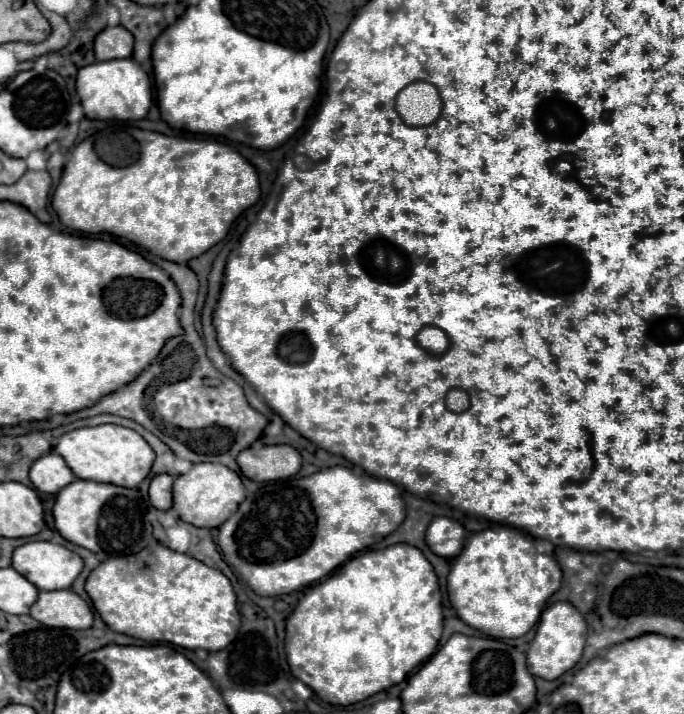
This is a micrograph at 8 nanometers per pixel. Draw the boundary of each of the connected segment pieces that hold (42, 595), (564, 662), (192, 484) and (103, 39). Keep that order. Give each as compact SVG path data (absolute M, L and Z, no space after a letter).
M70 589L40 591L30 615L46 627L64 629L88 629L94 621L88 603Z
M558 601L558 603L548 605L540 617L536 637L528 649L530 673L542 679L558 679L562 673L566 673L580 661L586 637L588 637L586 619L580 615L580 611L572 603Z
M196 463L192 469L184 475L178 475L174 479L174 503L172 509L178 513L178 517L194 527L206 527L214 529L220 527L232 513L236 513L238 505L244 501L246 489L240 481L240 477L220 463Z
M122 25L102 29L94 39L94 53L96 61L110 61L110 59L124 59L132 55L134 37Z

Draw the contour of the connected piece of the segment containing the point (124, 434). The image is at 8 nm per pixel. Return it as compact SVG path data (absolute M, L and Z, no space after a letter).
M96 425L74 429L58 439L54 451L66 461L66 465L78 479L114 483L120 487L138 487L140 481L148 477L154 461L154 453L152 449L148 449L148 443L136 431L124 429L120 425Z

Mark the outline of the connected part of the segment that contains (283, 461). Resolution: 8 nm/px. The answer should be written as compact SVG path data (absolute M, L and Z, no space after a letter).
M262 445L260 449L256 449L256 447L244 449L236 461L240 465L240 471L252 481L278 481L278 479L286 479L286 477L296 475L300 471L302 457L290 445Z

